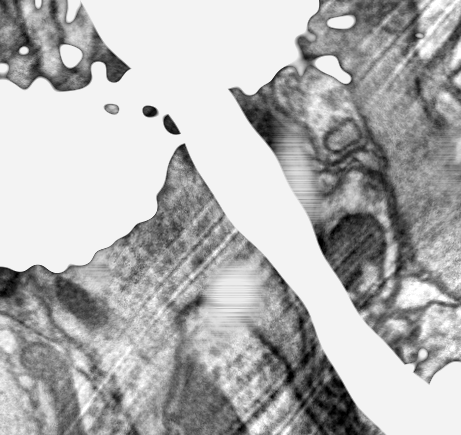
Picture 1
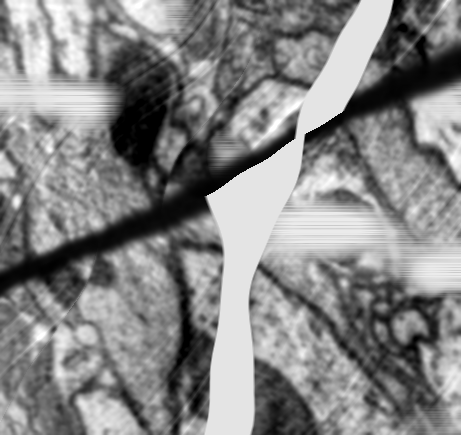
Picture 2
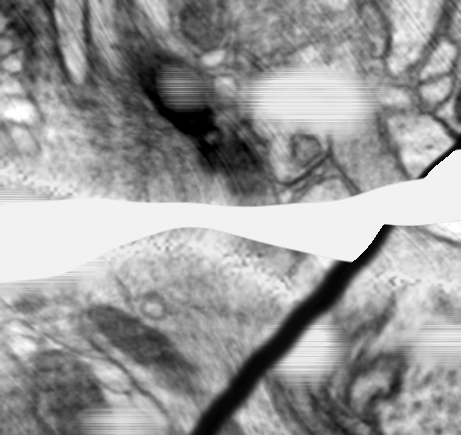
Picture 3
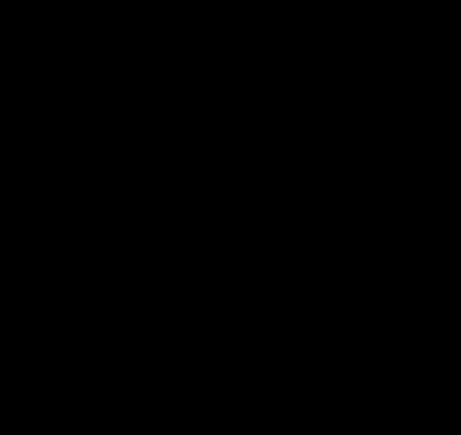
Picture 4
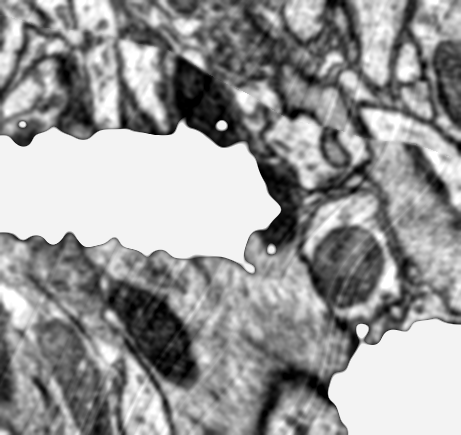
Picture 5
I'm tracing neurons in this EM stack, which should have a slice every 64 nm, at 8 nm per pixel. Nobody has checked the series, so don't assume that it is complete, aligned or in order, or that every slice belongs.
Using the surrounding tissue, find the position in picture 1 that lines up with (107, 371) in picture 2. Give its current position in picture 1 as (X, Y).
(123, 415)

